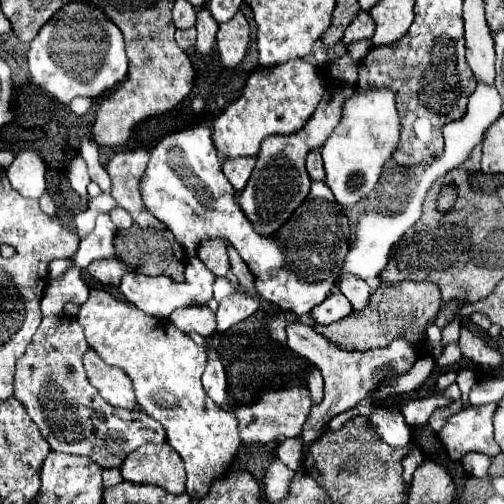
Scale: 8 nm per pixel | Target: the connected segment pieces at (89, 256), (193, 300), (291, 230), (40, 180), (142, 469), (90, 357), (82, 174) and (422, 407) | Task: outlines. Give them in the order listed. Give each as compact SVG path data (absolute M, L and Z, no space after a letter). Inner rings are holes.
M98 214L96 218L96 228L90 236L86 236L84 240L80 240L80 248L76 250L76 254L72 258L64 258L64 260L54 260L50 262L48 270L50 270L50 278L58 278L60 274L64 274L70 268L88 268L94 260L100 258L116 258L116 250L114 250L114 234L116 234L116 226L112 224L108 214Z
M190 258L188 268L186 268L186 280L182 284L176 284L174 280L170 280L166 276L136 274L136 270L128 268L128 272L124 274L124 280L120 284L120 290L126 296L126 300L130 300L134 306L138 306L148 316L168 318L172 314L172 310L176 310L180 306L206 306L206 302L212 296L214 278L216 276L198 258Z
M210 126L194 128L166 136L150 152L150 164L142 180L142 196L148 210L174 234L188 254L196 254L202 238L224 238L234 244L256 280L256 294L245 298L239 291L226 296L216 310L218 332L248 318L260 308L262 300L274 302L298 316L310 314L314 306L326 300L336 284L340 262L350 244L350 224L340 206L332 202L330 188L324 182L312 182L310 196L300 206L300 214L292 216L272 238L262 238L254 232L248 218L242 214L236 194L222 174L222 158L210 140Z
M22 150L6 168L10 184L28 198L40 198L46 192L46 166L34 150Z
M170 444L134 450L120 466L120 472L124 480L134 484L156 484L172 494L186 492L184 462Z
M92 348L86 350L84 356L84 368L88 374L88 380L92 386L98 388L102 398L114 406L130 408L134 410L134 390L130 378L114 366L108 366Z
M76 156L70 164L70 186L86 202L90 200L90 196L86 192L88 184L90 184L90 176L88 176L88 170L86 170L86 162L80 156Z
M430 396L422 400L406 400L392 408L402 408L402 414L410 426L424 426L434 410L448 407L451 404L452 401L443 396Z

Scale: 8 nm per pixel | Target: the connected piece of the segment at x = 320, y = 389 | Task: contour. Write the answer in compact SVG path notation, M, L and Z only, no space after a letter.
M312 370L308 374L308 389L310 390L314 404L322 402L322 396L324 396L324 380L322 374L320 374L320 370Z

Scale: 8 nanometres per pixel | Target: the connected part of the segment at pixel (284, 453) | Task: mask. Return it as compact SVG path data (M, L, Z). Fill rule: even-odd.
M300 438L284 440L276 448L276 458L282 458L282 462L286 462L286 466L292 470L298 470L302 466L302 456L304 456L304 448Z

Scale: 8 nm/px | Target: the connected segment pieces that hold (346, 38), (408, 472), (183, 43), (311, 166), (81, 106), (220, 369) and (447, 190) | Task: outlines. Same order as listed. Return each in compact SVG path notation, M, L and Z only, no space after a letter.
M360 12L354 22L346 28L344 36L342 36L342 44L344 48L348 48L348 44L358 42L358 40L366 40L374 34L374 20L370 20L368 12Z
M412 448L410 450L410 454L402 460L402 478L404 478L404 486L408 488L410 486L410 482L412 482L412 474L414 474L414 470L420 466L424 462L424 454L422 454L422 450L420 448Z
M186 28L186 30L176 30L176 42L178 42L178 48L182 50L190 50L196 42L196 28Z
M314 148L314 150L308 152L306 170L308 170L308 174L310 174L312 180L324 180L326 178L326 172L324 172L324 166L322 166L322 156L320 156L318 148Z
M76 97L69 105L71 112L78 114L78 116L84 116L88 112L88 108L91 108L92 102L89 98Z
M208 348L208 366L202 374L202 384L204 384L206 394L218 406L226 404L226 372L224 372L224 364L222 364L218 352L212 348Z
M454 184L444 186L444 188L440 190L438 198L436 198L438 212L442 212L442 214L450 212L450 210L452 210L452 206L454 206L454 202L456 202L456 198L458 198L458 190L456 190L456 186L454 186Z

